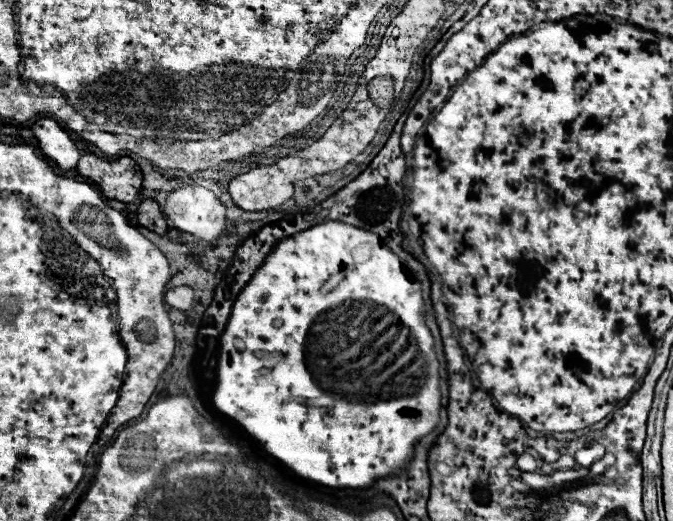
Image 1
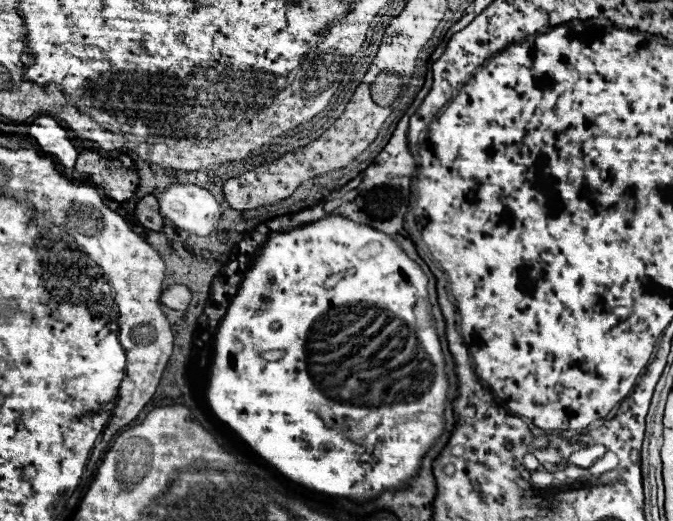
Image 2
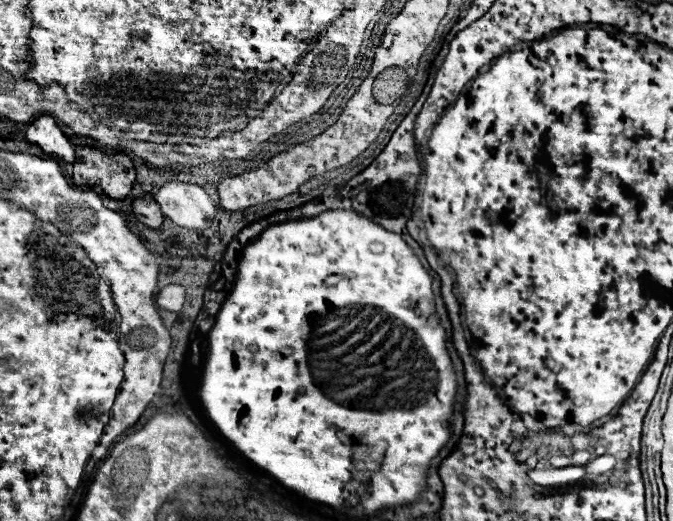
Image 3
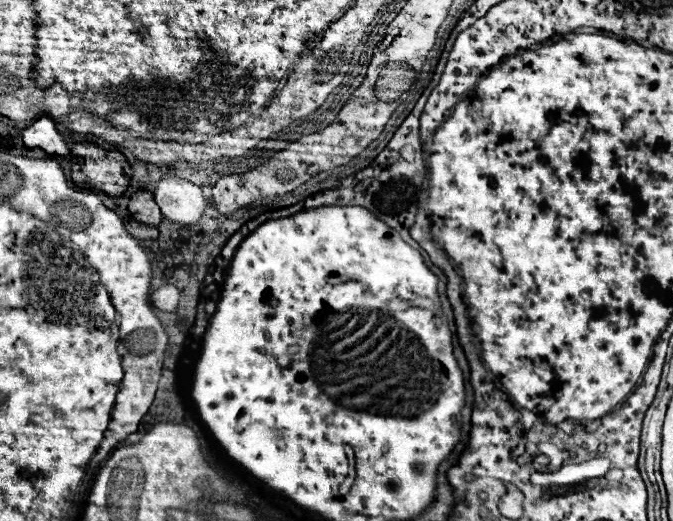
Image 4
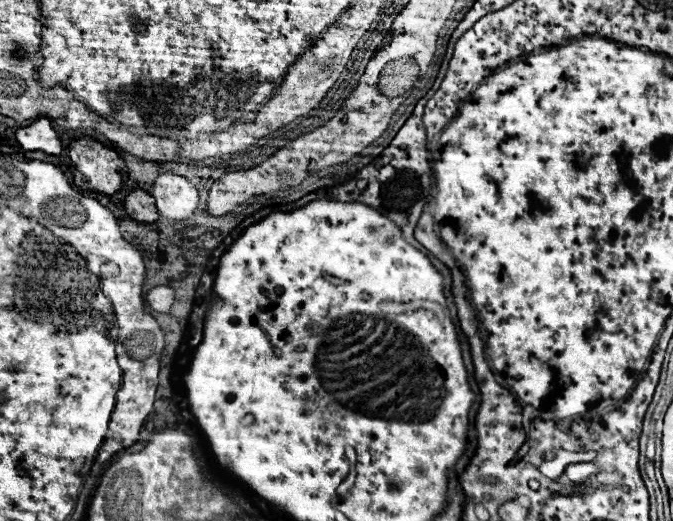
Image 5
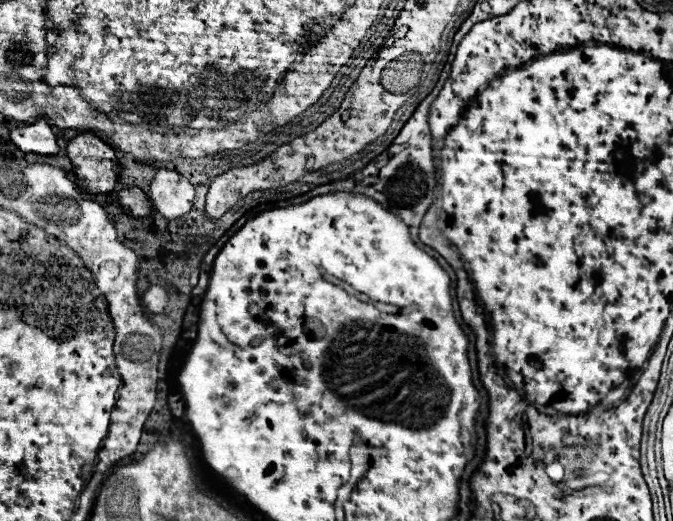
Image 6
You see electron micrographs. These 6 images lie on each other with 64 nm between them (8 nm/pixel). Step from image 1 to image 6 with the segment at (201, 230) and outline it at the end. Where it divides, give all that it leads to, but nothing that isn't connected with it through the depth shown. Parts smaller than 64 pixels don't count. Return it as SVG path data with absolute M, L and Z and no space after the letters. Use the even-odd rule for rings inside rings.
M158 170L148 196L156 210L168 220L182 218L194 206L194 186L174 170Z

